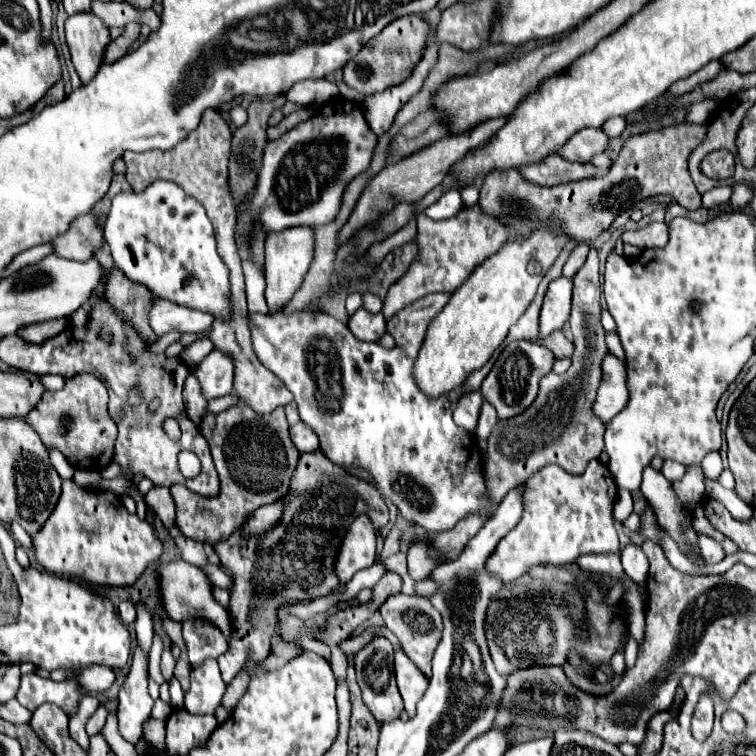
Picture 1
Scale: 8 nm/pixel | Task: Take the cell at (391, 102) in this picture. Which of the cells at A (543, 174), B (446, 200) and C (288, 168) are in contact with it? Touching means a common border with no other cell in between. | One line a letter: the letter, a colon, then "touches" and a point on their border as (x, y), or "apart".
A: apart
B: apart
C: touches (367, 120)

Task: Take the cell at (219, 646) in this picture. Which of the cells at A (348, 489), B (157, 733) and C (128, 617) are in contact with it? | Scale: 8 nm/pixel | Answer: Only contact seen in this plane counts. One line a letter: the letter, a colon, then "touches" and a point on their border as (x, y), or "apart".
A: touches (225, 651)
B: apart
C: apart

